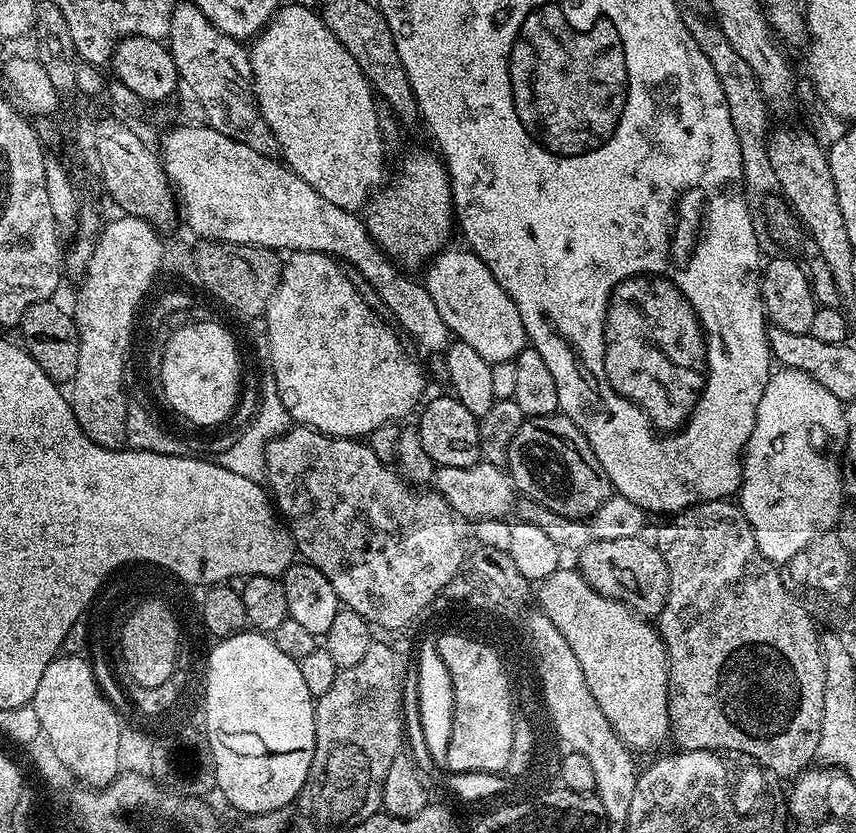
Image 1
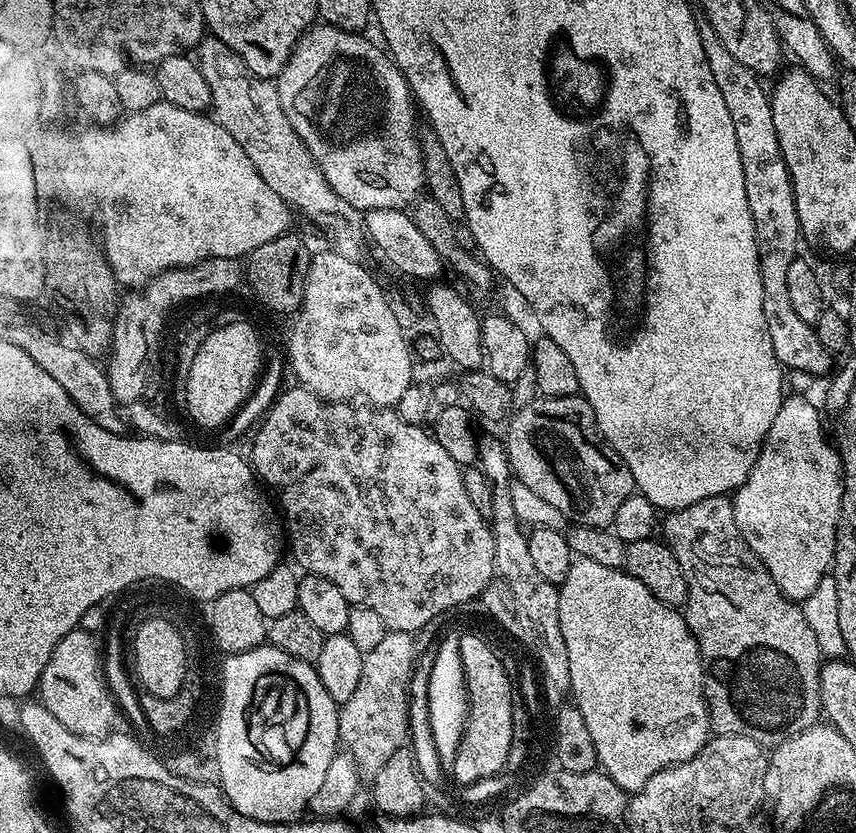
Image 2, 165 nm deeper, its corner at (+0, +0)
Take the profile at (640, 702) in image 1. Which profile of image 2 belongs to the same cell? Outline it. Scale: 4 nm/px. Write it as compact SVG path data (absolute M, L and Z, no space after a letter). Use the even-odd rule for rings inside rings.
M573 559L566 578L558 585L558 626L562 626L562 642L566 642L567 656L571 659L570 700L576 704L576 711L582 714L582 722L586 722L586 730L590 730L590 738L594 741L597 765L613 782L626 793L640 792L654 774L664 768L673 768L675 764L694 758L705 751L710 737L710 721L708 719L708 703L704 697L704 663L700 657L700 647L694 634L684 621L683 611L673 605L663 604L638 578L634 578L624 568L602 566L599 562Z

